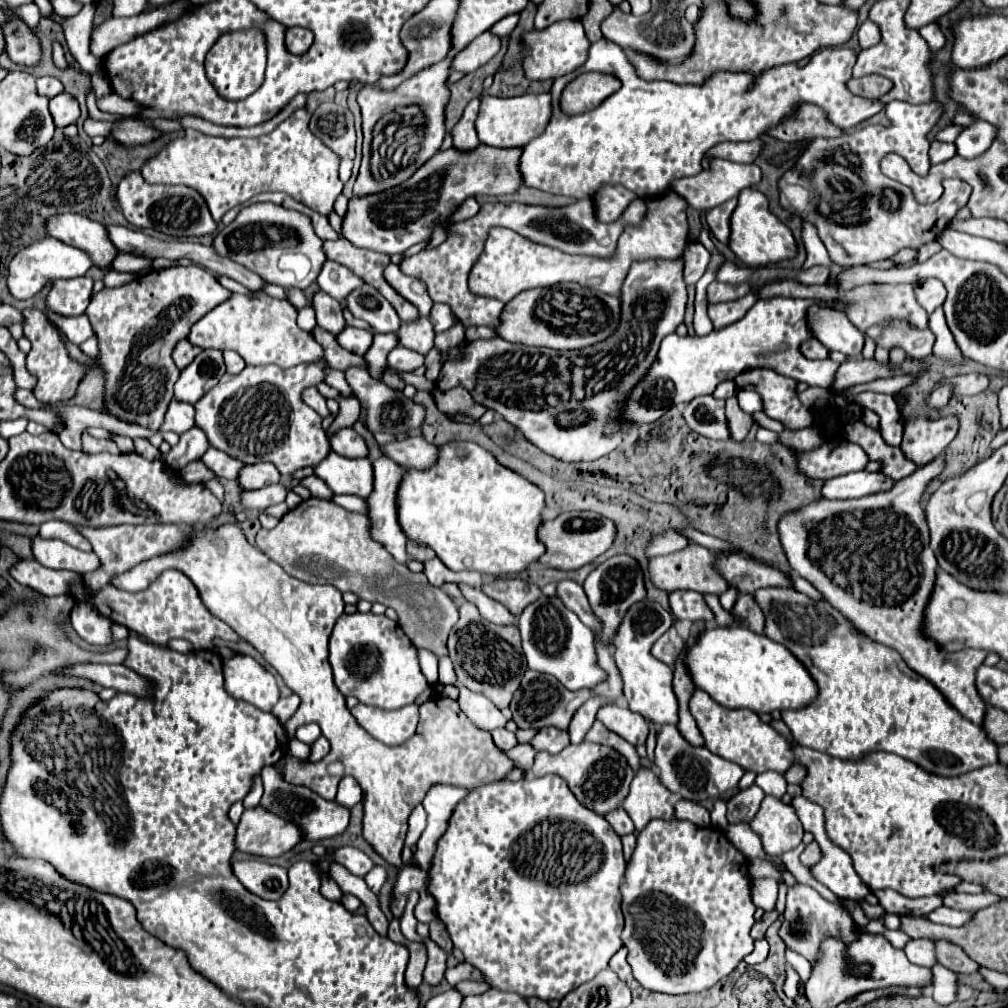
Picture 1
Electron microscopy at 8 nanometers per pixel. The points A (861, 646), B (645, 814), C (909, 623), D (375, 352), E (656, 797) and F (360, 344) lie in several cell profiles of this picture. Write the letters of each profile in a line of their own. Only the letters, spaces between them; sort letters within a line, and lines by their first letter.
A
B E
C
D
F

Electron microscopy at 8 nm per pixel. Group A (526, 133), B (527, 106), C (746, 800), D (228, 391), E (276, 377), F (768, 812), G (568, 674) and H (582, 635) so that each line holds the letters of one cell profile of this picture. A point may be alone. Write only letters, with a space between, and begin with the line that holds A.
A B
C
D E
F
G H

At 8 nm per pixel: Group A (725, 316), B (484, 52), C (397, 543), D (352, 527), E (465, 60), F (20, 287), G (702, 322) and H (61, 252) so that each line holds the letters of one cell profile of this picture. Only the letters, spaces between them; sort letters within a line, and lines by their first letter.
A
B E
C
D
F H
G

